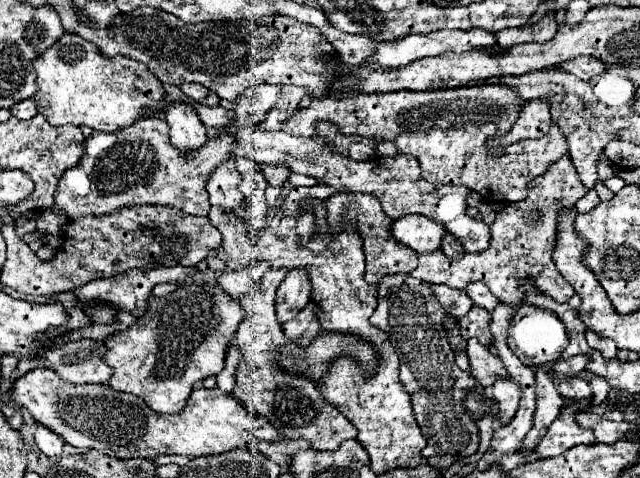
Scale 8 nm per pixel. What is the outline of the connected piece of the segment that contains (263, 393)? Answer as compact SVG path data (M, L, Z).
M269 270L263 276L263 288L270 287L264 296L261 292L251 300L243 302L247 310L247 318L239 324L235 344L241 350L241 360L235 370L235 390L233 396L245 404L249 414L265 416L287 440L307 440L315 450L333 450L339 448L343 440L355 438L355 428L351 422L339 414L331 404L323 400L323 394L315 388L311 380L303 380L303 376L291 376L283 370L275 372L275 354L287 344L283 328L277 322L275 314L275 296L279 284L287 276L287 270Z

